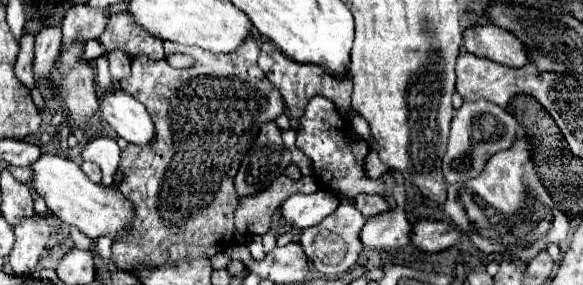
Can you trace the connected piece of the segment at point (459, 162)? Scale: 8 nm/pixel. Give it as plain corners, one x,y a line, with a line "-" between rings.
479,99
479,101
465,101
461,109
455,111
451,121
451,135
447,145
447,155
443,157
443,177
447,183
461,183
475,179
483,173
487,161
497,151
509,149
519,137
519,121
507,113
503,107

